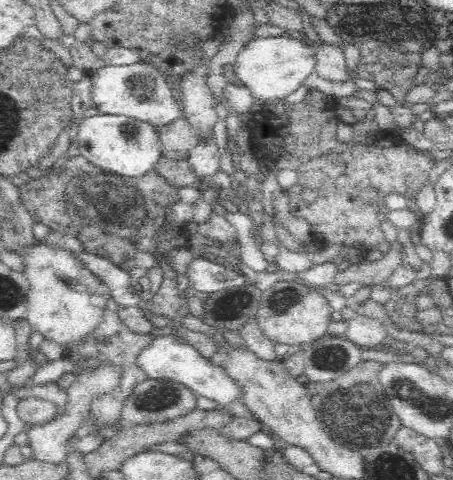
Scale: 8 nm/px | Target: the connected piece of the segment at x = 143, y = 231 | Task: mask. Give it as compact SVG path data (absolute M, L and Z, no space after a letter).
M82 156L72 157L63 167L58 168L55 165L53 170L46 172L44 176L30 180L17 188L21 203L39 228L49 227L63 235L76 237L76 240L80 240L80 248L96 256L102 256L116 266L131 261L138 251L150 251L152 254L156 252L156 249L153 249L153 235L162 226L169 205L180 200L179 190L170 187L154 170L150 170L145 176L125 179L101 171Z

